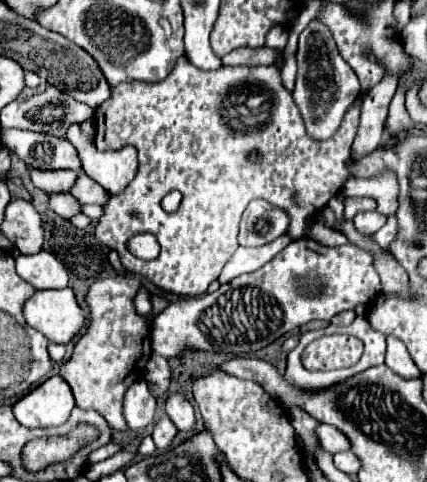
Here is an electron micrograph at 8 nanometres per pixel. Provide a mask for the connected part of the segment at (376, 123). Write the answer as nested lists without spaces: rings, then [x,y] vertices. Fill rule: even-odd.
[[[387,77],[365,95],[363,105],[361,105],[359,131],[353,141],[353,157],[357,157],[357,159],[367,157],[385,139],[383,123],[387,117],[389,101],[395,95],[395,89],[397,89],[397,79]]]

